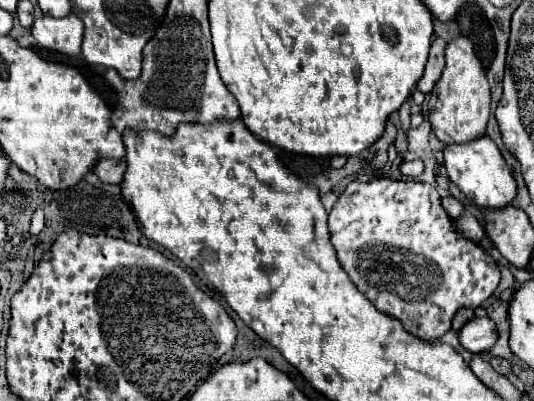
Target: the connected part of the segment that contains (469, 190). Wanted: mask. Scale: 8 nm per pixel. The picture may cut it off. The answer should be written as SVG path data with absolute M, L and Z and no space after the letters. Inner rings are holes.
M488 137L474 139L474 143L466 143L458 147L446 147L444 165L450 175L450 181L454 181L464 193L464 197L480 209L504 209L508 203L514 201L518 193L516 179L512 177L498 147Z

